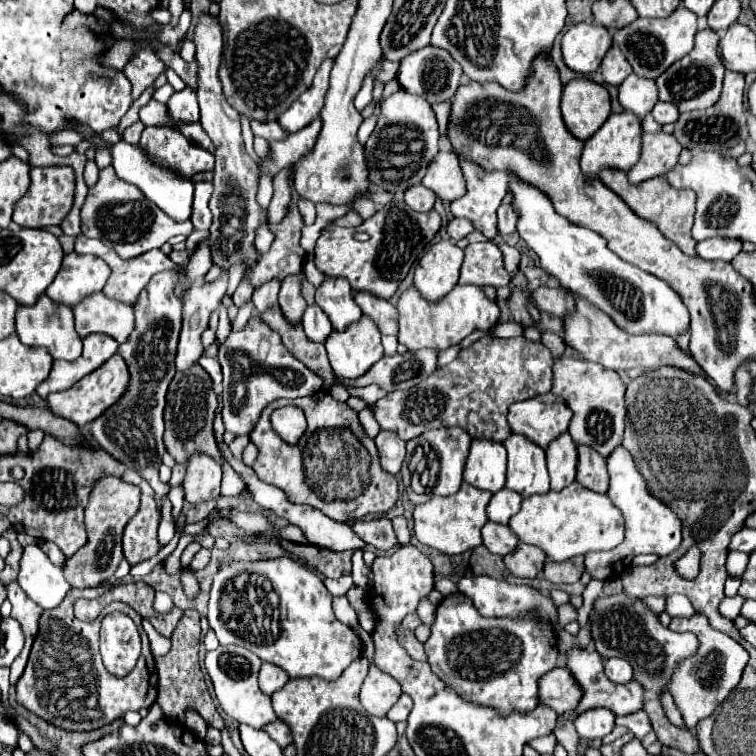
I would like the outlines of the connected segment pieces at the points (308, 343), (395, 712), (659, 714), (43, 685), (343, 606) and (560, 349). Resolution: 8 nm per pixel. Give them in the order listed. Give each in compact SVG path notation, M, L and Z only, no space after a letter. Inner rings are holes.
M278 306L266 310L260 316L272 330L276 330L282 336L282 342L286 346L286 350L298 358L300 362L304 362L312 372L316 372L322 380L326 388L332 388L336 382L336 374L332 372L332 366L328 364L326 352L324 352L324 344L316 344L312 340L308 340L308 336L304 334L304 330L300 328L300 324L296 328L292 328L292 324L284 322L280 316Z
M402 694L402 696L400 696L400 700L390 708L388 718L390 718L392 722L406 720L406 718L408 718L408 714L410 714L410 710L412 710L412 698L410 698L408 694Z
M654 698L654 700L646 700L644 702L644 712L650 716L650 722L652 722L652 728L658 736L658 740L664 744L664 746L670 746L670 748L678 748L686 754L696 754L700 752L700 744L698 744L698 736L686 728L678 728L674 726L662 706L660 706L660 700Z
M74 590L74 596L66 596L66 600L40 616L40 632L34 640L26 670L16 684L18 702L52 722L54 726L66 730L96 730L124 716L128 710L150 708L156 700L156 668L154 656L150 652L148 636L144 634L142 617L138 616L124 602L112 602L104 608L104 612L92 622L80 622L74 616L74 602L78 598L88 598L88 590ZM110 612L124 612L134 622L142 636L142 654L132 672L124 678L116 678L106 672L100 650L98 650L98 632L100 622ZM94 698L96 698L96 714L94 716Z
M336 596L336 598L332 600L332 608L334 608L336 618L338 618L342 624L346 624L346 626L350 626L350 628L358 626L356 612L354 612L354 608L350 606L350 602L348 602L346 596Z
M542 332L540 342L542 342L550 352L552 352L552 356L554 356L554 358L556 358L556 356L562 356L562 354L564 354L564 350L566 350L564 340L562 340L558 334L554 334L554 332Z

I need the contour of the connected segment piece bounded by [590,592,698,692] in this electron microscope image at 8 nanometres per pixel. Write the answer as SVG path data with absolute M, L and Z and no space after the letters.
M628 594L600 596L590 612L590 632L594 638L594 648L602 658L620 656L634 666L634 678L644 684L646 690L666 690L668 680L676 664L698 648L696 636L672 632L664 628L658 620L658 614L652 612L642 598L632 598Z

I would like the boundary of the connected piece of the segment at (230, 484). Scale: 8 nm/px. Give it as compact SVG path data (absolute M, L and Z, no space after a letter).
M222 464L222 470L224 470L222 496L236 496L236 494L240 494L240 490L244 490L244 482L240 482L240 478L236 476L236 472L232 472L228 468L228 464Z

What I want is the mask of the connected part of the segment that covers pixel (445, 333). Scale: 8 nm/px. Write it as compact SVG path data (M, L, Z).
M412 286L400 296L398 312L400 312L398 340L412 352L420 348L446 350L462 342L474 330L486 330L486 332L492 330L500 318L498 304L488 300L478 286L456 286L448 296L444 296L440 304L428 304L420 296L420 292L416 292L416 288Z

